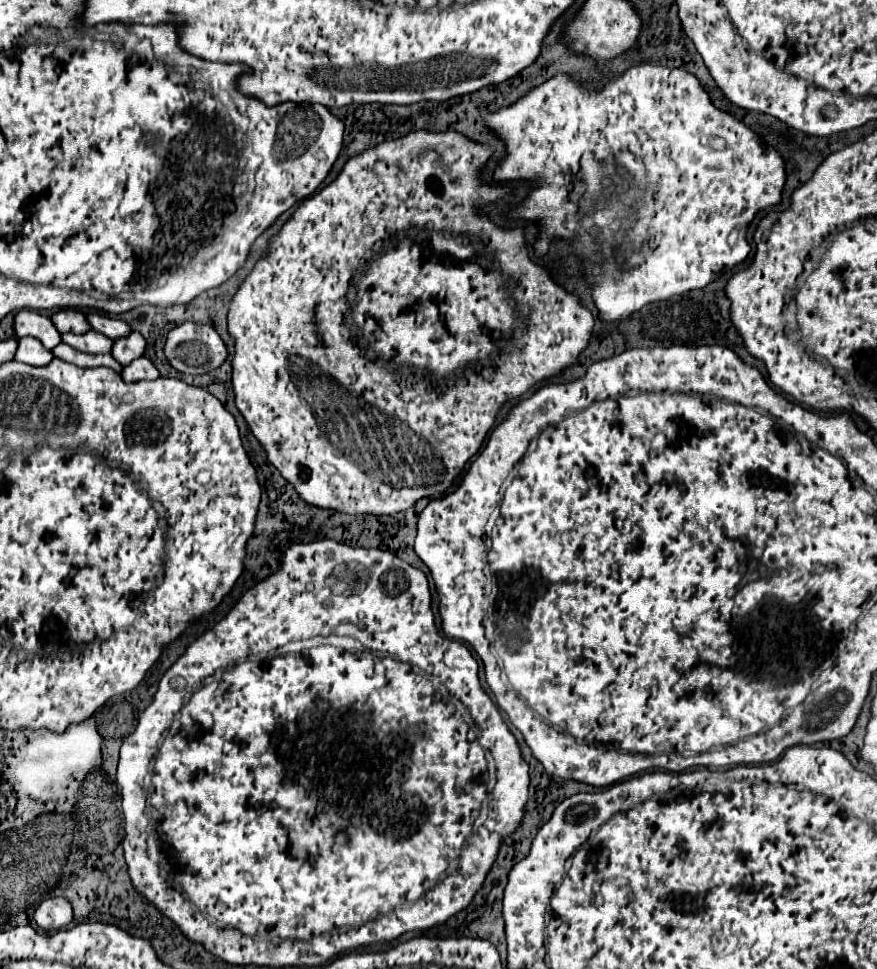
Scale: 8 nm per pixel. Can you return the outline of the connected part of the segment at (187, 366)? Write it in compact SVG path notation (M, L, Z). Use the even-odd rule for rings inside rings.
M185 322L167 336L165 356L175 370L199 376L219 368L229 352L213 326Z

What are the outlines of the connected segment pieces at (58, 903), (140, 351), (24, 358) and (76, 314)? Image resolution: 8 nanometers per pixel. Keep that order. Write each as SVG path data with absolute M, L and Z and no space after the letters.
M49 898L49 900L43 900L35 908L33 920L39 928L53 932L53 930L61 930L61 928L71 924L73 910L65 898Z
M133 332L131 338L123 338L115 342L115 350L111 356L121 362L121 366L129 366L135 358L141 358L145 354L145 340L139 332Z
M33 336L19 338L19 350L15 360L31 366L47 366L55 356Z
M59 310L57 314L51 316L51 320L55 322L55 326L61 334L65 334L65 332L85 334L85 332L91 330L91 326L87 322L87 316L79 310Z

